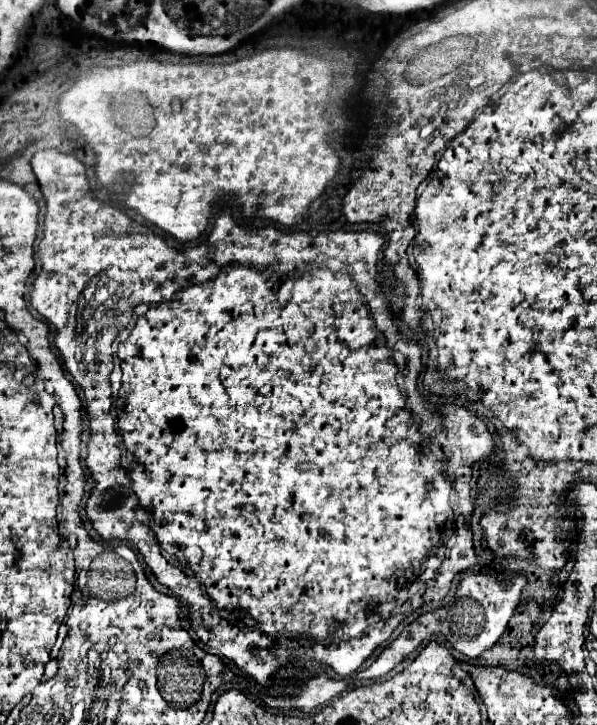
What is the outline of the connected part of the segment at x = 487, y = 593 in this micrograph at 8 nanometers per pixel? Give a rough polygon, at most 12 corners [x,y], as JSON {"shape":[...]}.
{"shape":[[466,576],[454,600],[384,648],[368,680],[438,634],[480,658],[504,634],[524,576]]}

